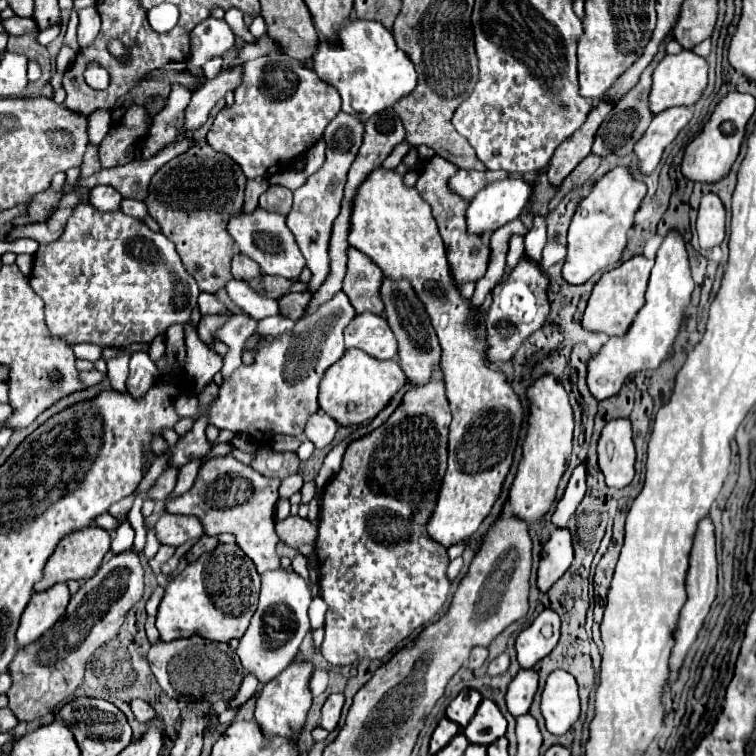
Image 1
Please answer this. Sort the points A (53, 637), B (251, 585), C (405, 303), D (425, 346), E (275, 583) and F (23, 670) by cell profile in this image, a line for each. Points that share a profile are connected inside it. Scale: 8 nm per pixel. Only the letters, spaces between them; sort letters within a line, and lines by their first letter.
A F
B
C D
E

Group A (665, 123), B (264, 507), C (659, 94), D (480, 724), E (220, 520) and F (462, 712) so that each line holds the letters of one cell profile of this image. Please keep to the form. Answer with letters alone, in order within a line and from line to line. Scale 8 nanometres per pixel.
A
B E
C
D
F

